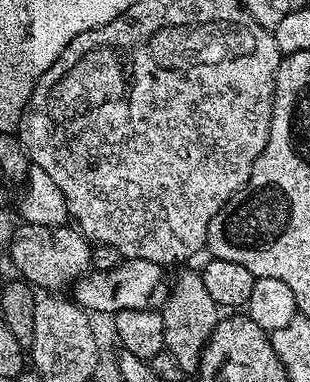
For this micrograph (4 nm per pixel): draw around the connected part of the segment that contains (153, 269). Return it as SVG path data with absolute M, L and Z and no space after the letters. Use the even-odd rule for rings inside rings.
M128 258L123 260L118 267L112 268L111 271L94 270L89 276L83 277L81 281L77 283L72 296L82 309L87 312L93 312L95 315L98 313L113 316L122 310L158 310L166 305L166 301L170 296L172 282L169 277L166 279L166 270L167 267L161 262Z

